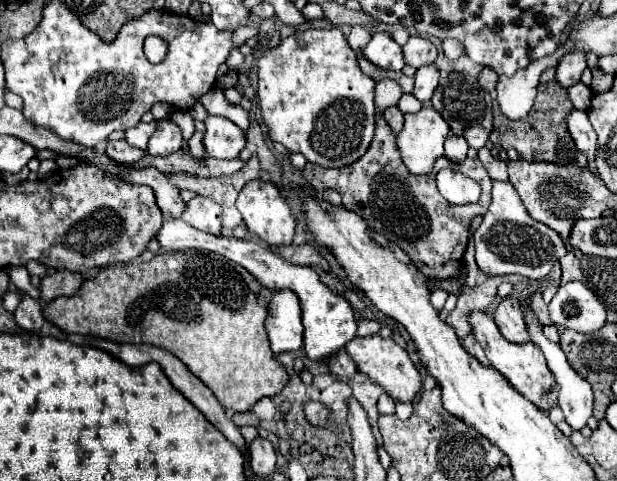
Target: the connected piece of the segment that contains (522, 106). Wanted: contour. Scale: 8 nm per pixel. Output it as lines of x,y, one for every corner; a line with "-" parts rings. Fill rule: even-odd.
557,50
551,56
545,56
541,60
533,60
525,70
519,70
517,74
505,78
501,76
497,82
497,102
501,112
511,118
519,120
525,118
527,112
533,108
539,76
545,68
555,66
561,58
561,52

